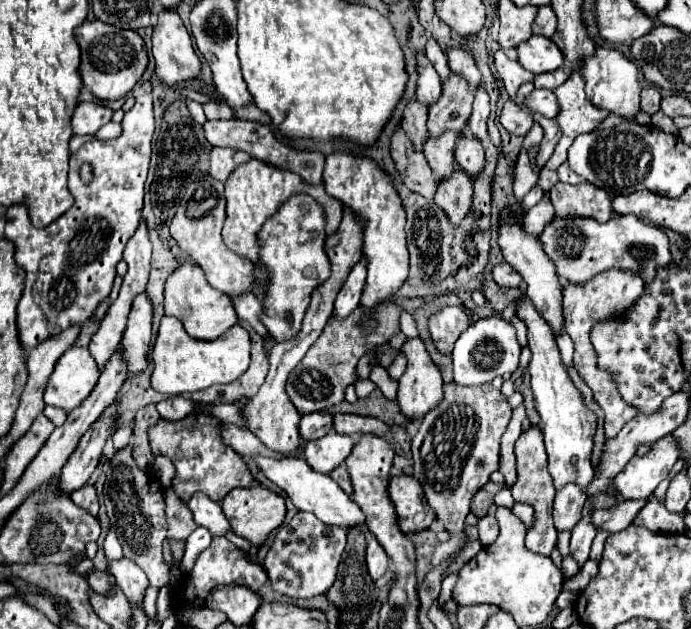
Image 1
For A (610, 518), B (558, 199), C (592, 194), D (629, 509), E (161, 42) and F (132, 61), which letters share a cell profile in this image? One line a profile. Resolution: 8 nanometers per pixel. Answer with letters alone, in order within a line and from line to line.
A D
B C
E
F

